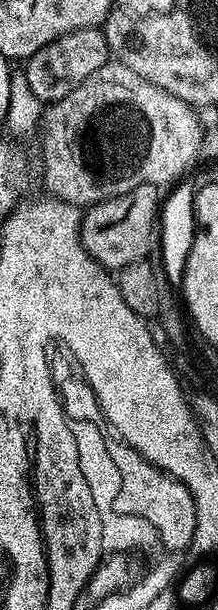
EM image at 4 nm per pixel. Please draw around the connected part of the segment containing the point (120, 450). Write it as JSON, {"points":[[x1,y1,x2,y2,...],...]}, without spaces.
{"points":[[122,440,107,442,107,447,115,447,113,460,116,461,117,466,121,466,124,477,125,493,119,495,117,509,125,513,141,513,149,517,165,533,169,551,177,553,177,545,185,545,185,541,189,541,189,533,193,533,193,505,189,505,191,493,185,493,185,489,181,489,181,482,157,469,148,459,141,457]]}

